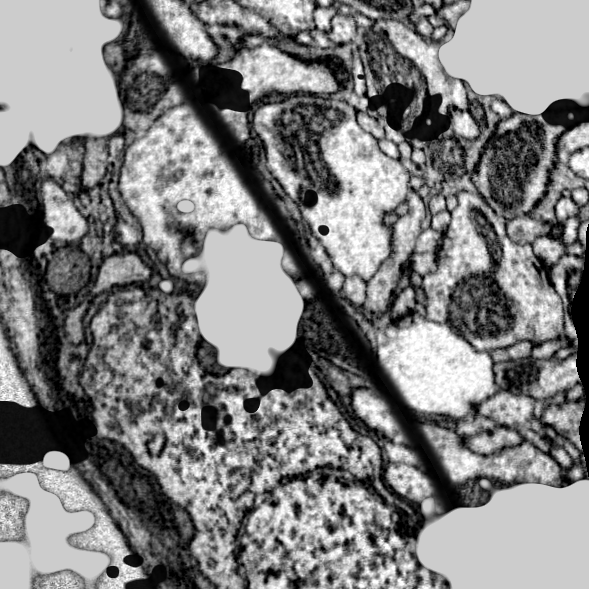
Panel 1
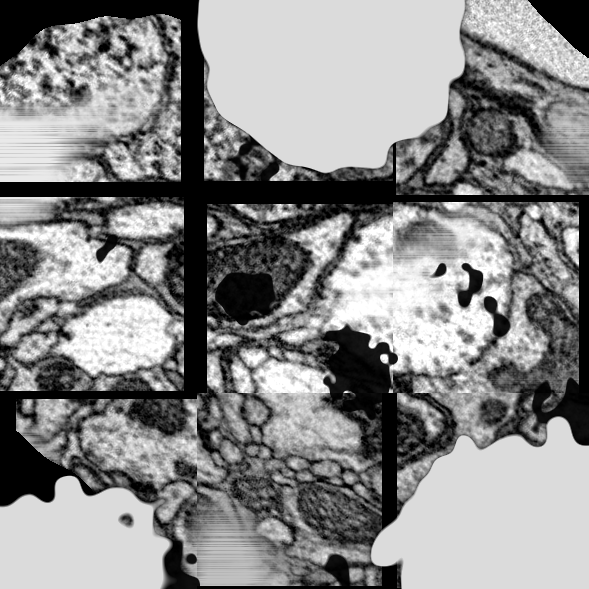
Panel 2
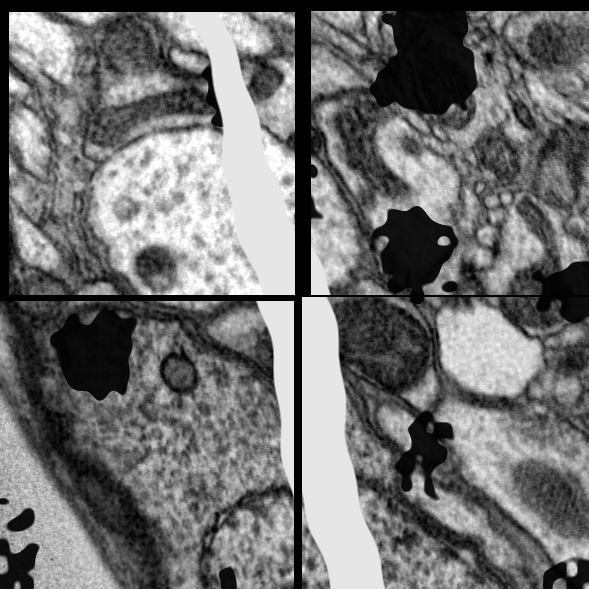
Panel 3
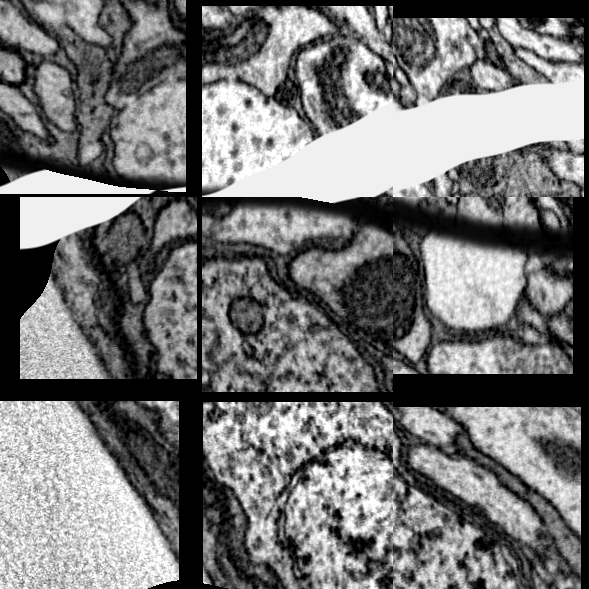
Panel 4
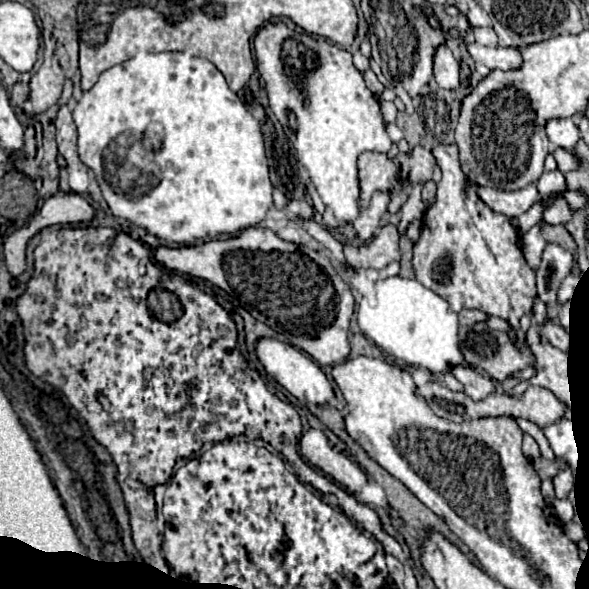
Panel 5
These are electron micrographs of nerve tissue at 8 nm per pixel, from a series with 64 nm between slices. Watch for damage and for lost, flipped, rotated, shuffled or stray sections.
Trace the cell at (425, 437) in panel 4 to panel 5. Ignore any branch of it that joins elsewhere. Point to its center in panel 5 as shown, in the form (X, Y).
(304, 379)

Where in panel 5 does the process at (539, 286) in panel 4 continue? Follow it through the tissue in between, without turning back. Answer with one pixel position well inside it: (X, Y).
(477, 386)

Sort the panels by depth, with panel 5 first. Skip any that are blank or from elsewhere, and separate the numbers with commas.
5, 2, 1, 3, 4

